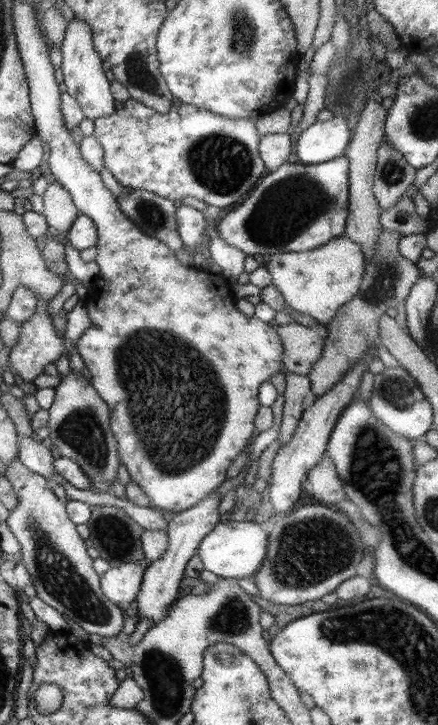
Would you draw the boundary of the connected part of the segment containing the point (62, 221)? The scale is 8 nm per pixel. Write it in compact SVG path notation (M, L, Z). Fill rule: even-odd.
M49 182L41 198L43 203L42 215L44 216L46 223L48 224L48 226L51 226L51 228L55 228L59 236L63 236L63 238L67 240L65 234L67 234L67 230L71 228L71 222L73 222L73 219L75 218L75 216L77 216L78 213L78 210L75 208L75 205L71 200L71 196L67 194L67 191L61 186L61 184L57 182Z

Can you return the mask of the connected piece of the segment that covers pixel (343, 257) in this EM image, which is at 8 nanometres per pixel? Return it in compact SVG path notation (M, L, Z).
M342 235L331 238L313 250L270 255L265 267L271 275L271 284L279 291L287 306L325 325L337 315L341 305L357 294L364 266L365 260L359 245Z

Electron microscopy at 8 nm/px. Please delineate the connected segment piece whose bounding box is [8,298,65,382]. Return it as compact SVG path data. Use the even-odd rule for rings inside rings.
M37 298L35 312L21 323L18 339L8 354L8 363L23 382L33 382L35 377L44 372L44 366L65 353L63 338L59 339L55 335L51 320L45 312L47 303L49 301Z

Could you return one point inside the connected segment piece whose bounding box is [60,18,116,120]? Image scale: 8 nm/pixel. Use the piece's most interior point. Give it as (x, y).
(84, 79)

